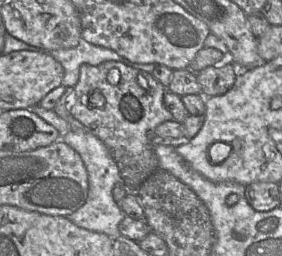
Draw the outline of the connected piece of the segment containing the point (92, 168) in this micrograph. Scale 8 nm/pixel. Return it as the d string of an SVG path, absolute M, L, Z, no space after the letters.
M70 130L59 140L72 147L81 157L89 180L89 190L85 203L67 218L80 228L98 233L104 233L115 239L120 236L119 224L126 217L113 198L113 188L116 183L123 181L118 166L107 146L90 131L76 132Z

